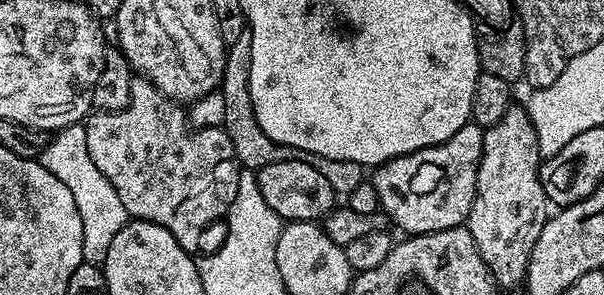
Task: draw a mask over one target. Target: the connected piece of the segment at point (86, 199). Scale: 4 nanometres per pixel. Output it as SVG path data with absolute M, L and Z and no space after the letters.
M83 123L64 127L54 137L48 138L41 152L41 162L45 169L49 169L49 173L53 173L53 177L57 177L57 181L65 181L69 193L73 193L73 201L77 201L77 213L81 213L84 260L102 265L109 253L109 245L113 245L113 237L121 233L123 226L129 222L129 216L125 205L121 205L121 197L117 197L117 189L113 189L105 173L93 165L93 157L89 157L85 141L86 132Z

